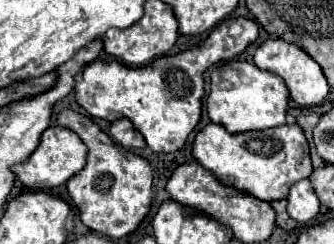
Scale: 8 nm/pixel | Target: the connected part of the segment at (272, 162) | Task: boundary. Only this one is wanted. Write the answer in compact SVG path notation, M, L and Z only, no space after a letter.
M205 125L193 143L193 157L219 181L229 187L241 189L261 201L285 199L293 183L313 173L309 159L309 143L299 125L281 125L267 131L227 133L221 125Z

